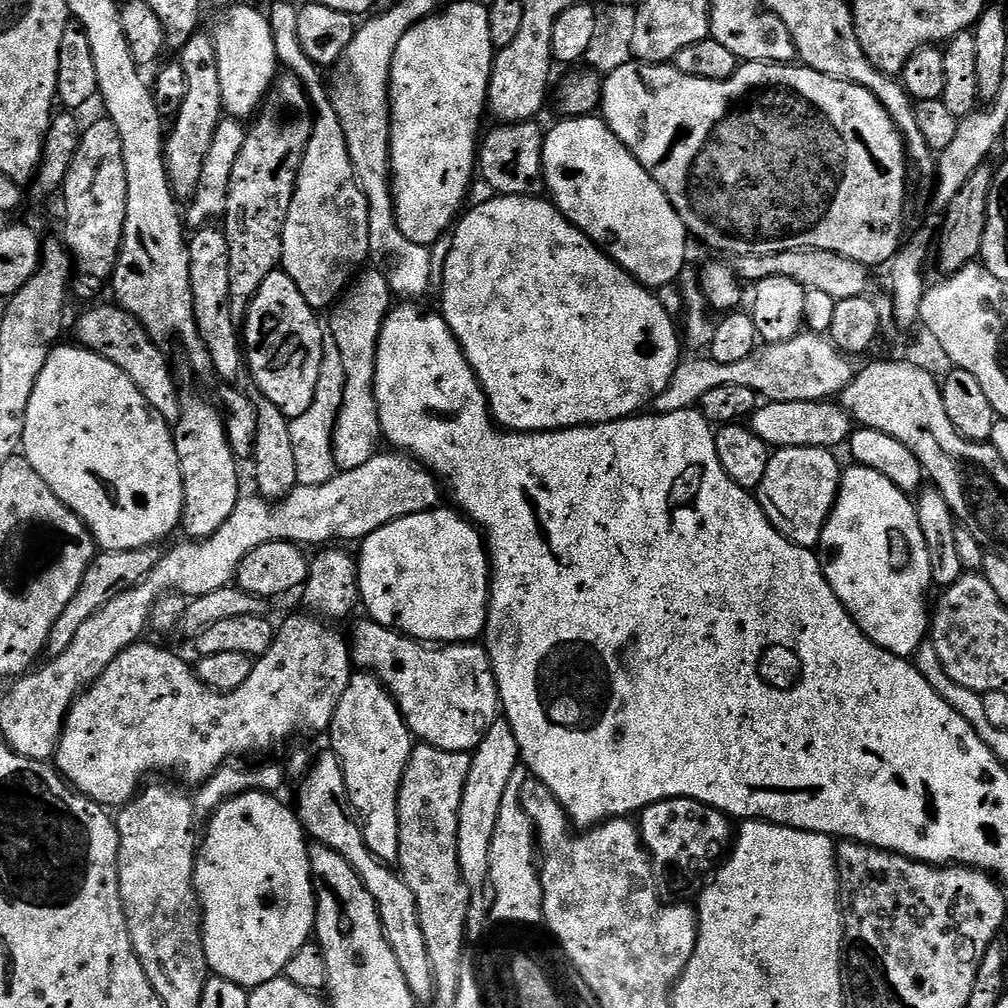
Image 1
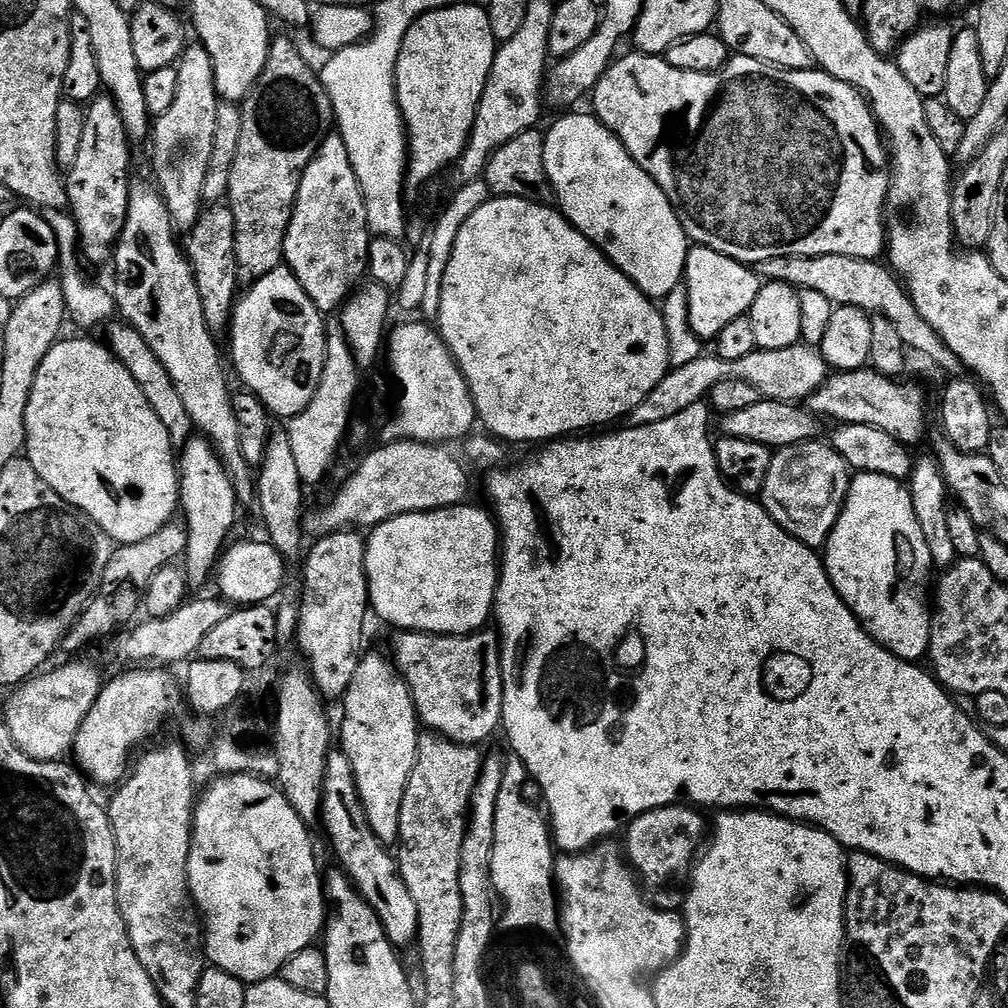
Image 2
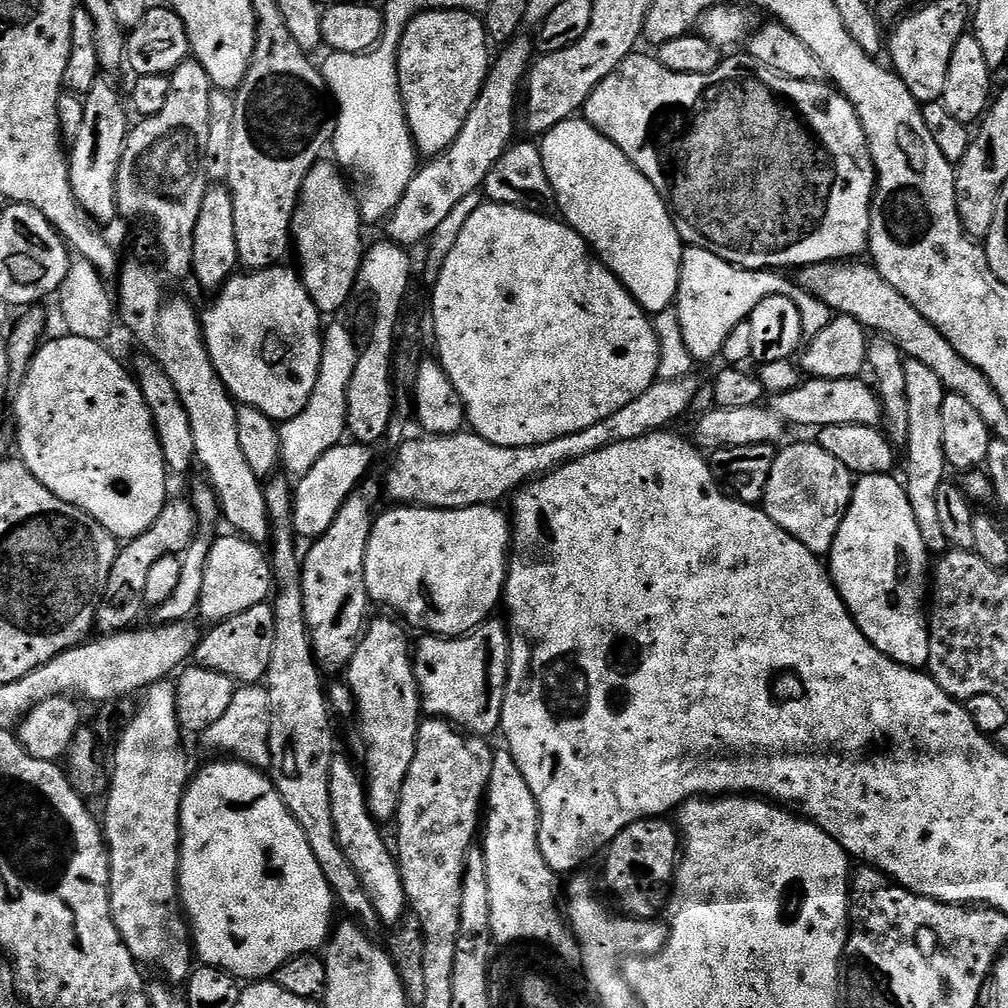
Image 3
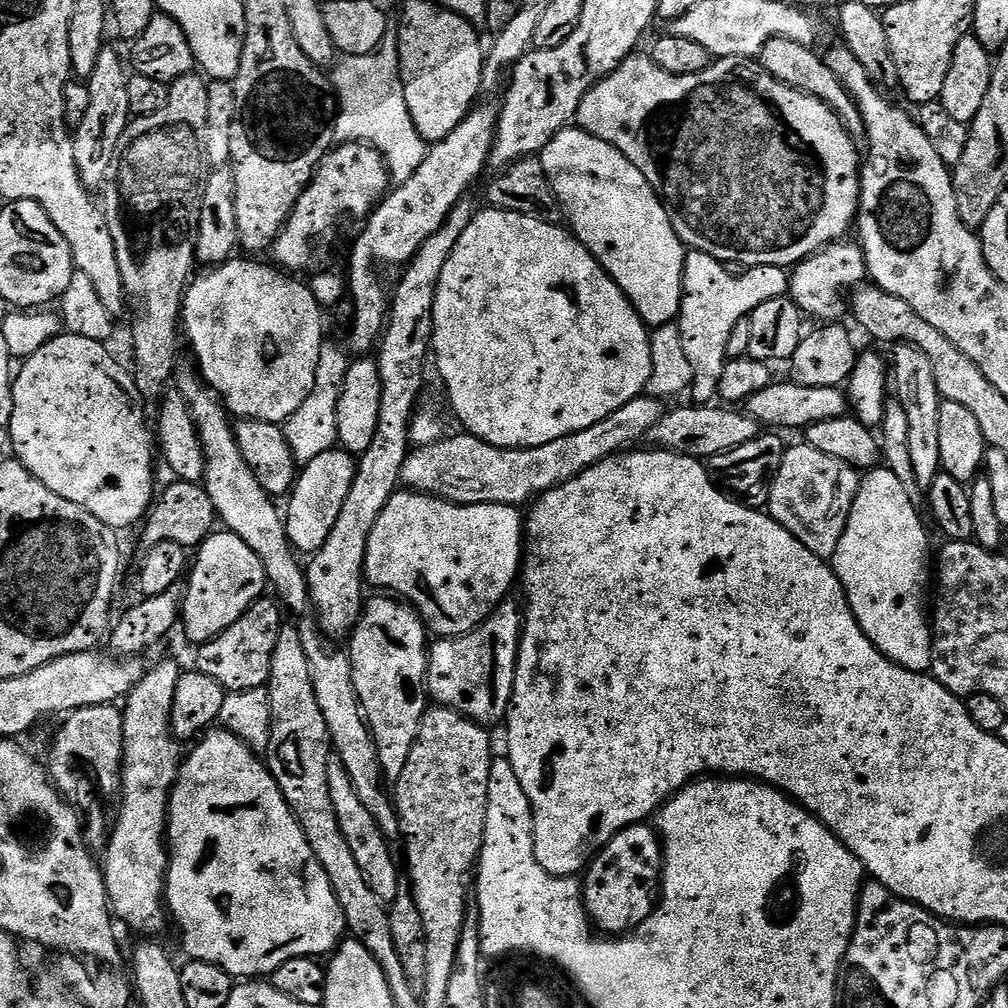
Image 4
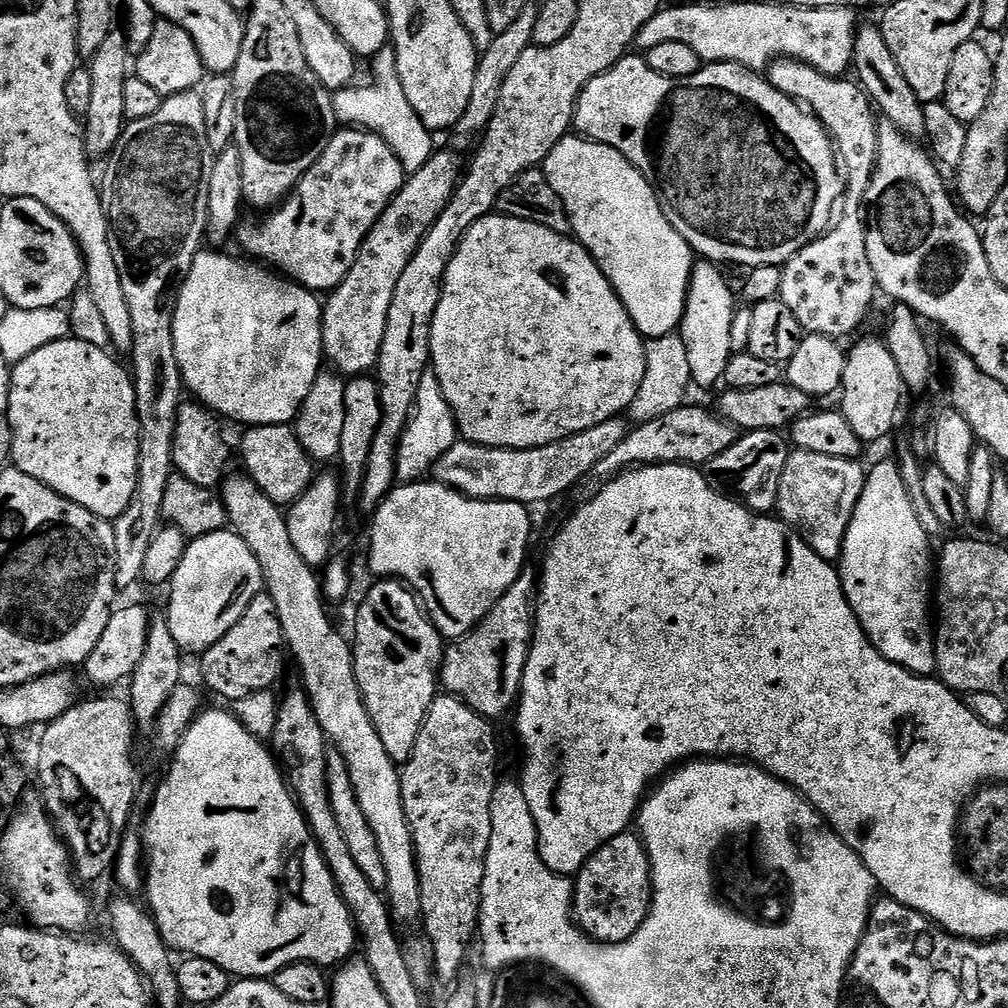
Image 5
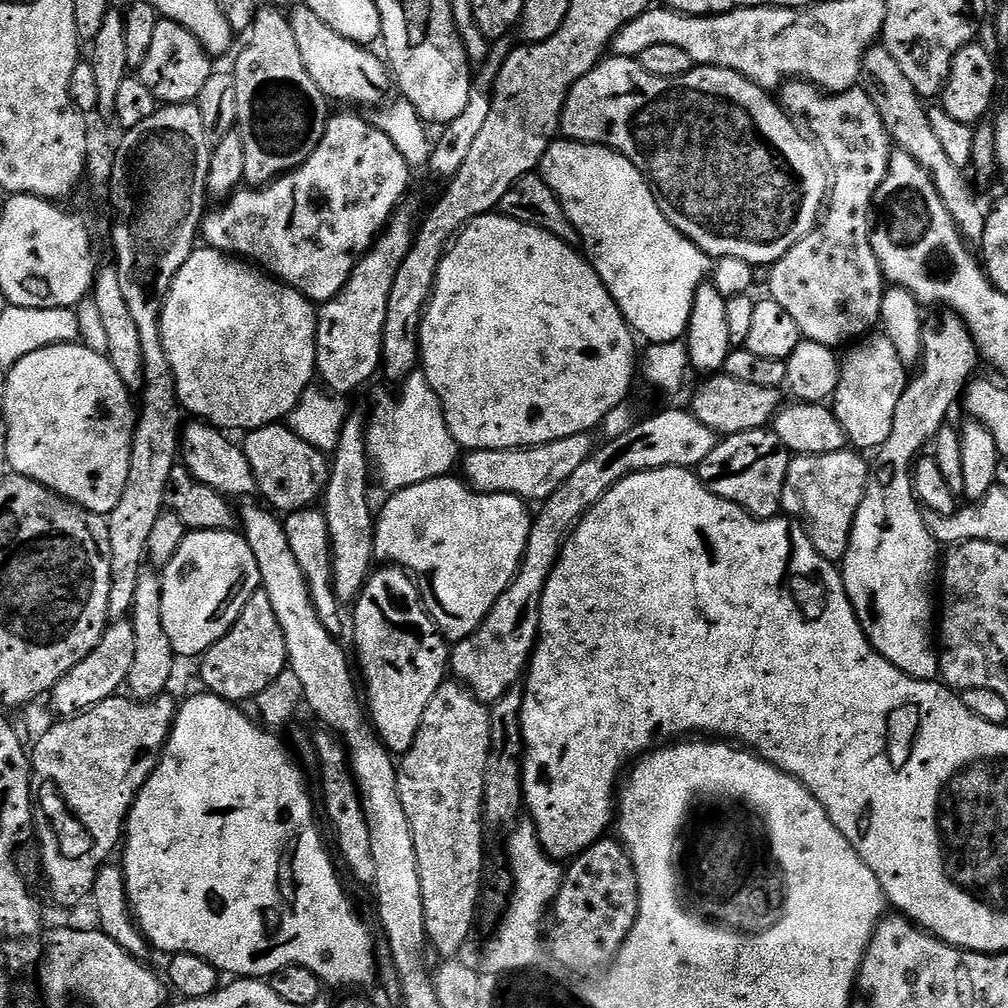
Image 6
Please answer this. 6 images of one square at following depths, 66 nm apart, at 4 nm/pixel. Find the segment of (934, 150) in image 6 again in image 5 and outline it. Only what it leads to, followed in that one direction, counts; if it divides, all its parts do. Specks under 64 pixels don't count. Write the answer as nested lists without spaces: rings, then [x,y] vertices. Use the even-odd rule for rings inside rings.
[[[861,23],[857,27],[852,63],[855,79],[867,92],[869,100],[885,119],[891,121],[896,128],[908,136],[927,137],[928,127],[926,126],[924,105],[921,104],[918,94],[914,94],[910,82],[906,82],[906,74],[902,74],[902,70],[898,70],[898,62],[894,62],[894,54],[890,54],[890,46],[886,46],[886,38],[882,38],[879,23]]]

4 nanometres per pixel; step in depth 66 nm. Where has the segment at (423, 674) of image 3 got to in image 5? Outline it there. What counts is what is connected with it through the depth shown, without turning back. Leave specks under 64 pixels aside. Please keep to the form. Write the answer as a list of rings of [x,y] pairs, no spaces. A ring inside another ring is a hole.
[[[532,566],[520,571],[520,577],[498,598],[495,606],[481,618],[465,636],[449,643],[440,661],[439,683],[449,696],[456,696],[489,722],[513,711],[520,695],[522,678],[532,645],[532,630],[536,622],[538,572]]]

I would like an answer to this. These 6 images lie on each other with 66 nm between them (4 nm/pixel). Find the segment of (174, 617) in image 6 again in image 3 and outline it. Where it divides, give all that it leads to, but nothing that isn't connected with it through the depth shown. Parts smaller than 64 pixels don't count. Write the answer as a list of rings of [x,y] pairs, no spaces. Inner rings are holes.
[[[239,534],[227,535],[213,543],[202,578],[198,612],[201,617],[204,615],[208,622],[219,622],[234,614],[242,614],[242,610],[250,610],[250,606],[265,603],[274,588],[272,565],[269,564],[265,549],[263,552],[259,543],[245,540]]]

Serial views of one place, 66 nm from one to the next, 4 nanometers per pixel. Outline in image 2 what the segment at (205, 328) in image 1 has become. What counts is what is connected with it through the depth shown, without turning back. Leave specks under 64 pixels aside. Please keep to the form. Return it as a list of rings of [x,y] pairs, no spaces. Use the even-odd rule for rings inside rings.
[[[224,202],[205,207],[196,219],[196,225],[187,229],[186,236],[188,265],[192,267],[198,294],[202,298],[202,314],[206,316],[206,326],[214,334],[227,333],[232,322],[232,310],[238,299],[234,214],[231,208]]]

